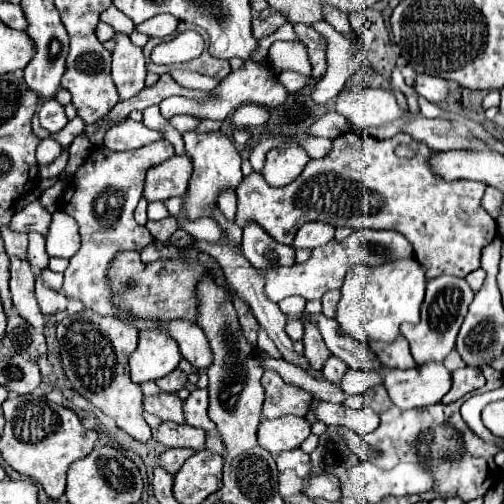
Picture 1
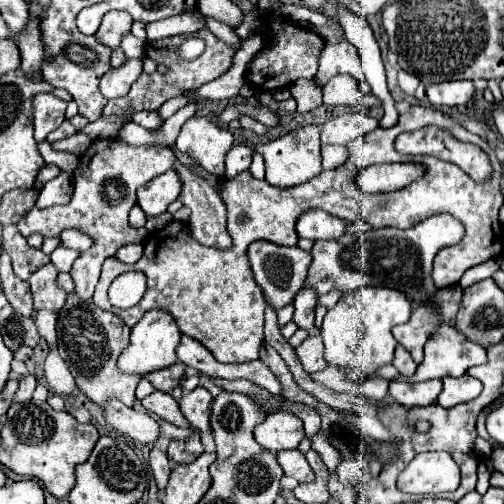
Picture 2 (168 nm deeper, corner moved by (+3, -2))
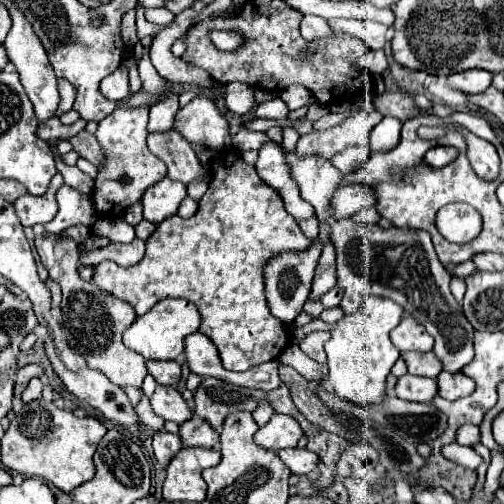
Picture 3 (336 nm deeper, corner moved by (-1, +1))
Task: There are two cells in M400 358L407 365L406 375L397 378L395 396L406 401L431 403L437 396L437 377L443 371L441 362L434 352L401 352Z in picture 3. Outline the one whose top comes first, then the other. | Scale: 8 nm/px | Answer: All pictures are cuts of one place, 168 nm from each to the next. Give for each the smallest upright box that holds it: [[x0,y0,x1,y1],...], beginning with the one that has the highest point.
[[400,351,443,378],[395,372,437,403]]

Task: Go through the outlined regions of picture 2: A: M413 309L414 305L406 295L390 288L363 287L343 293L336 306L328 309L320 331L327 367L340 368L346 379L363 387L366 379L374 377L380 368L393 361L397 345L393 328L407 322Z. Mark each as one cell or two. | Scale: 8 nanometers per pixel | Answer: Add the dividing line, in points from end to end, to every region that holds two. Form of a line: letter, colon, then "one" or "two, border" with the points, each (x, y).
A: one

